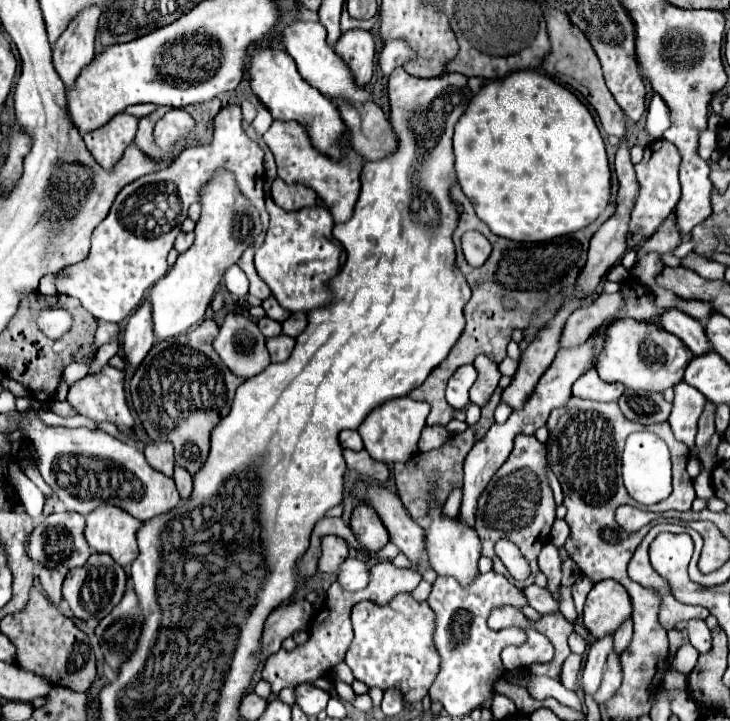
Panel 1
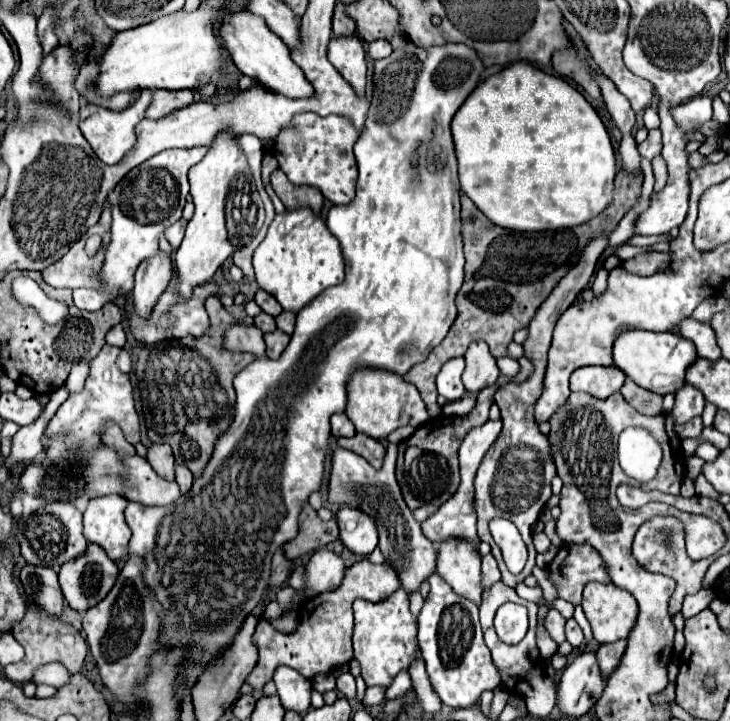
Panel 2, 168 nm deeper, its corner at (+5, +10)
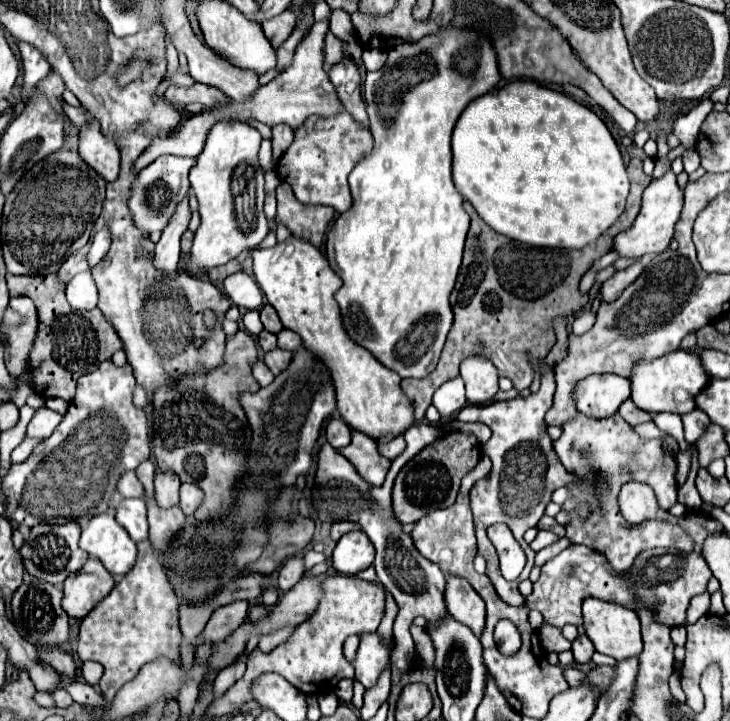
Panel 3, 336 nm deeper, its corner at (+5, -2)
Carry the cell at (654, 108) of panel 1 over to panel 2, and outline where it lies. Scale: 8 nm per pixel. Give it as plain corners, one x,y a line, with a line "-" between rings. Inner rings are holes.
649,106
649,108
645,110
645,114
643,114
643,124
645,124
647,130
655,130
655,128
659,128
661,120
659,120
659,114
657,114
655,106

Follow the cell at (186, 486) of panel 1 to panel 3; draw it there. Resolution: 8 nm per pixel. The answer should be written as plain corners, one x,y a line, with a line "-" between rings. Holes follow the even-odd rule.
181,484
181,510
185,516
193,516
193,512
199,508
203,502
203,492
197,488
197,484

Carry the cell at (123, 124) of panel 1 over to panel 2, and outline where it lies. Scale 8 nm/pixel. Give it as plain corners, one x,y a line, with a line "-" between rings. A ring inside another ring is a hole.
143,90
141,96
135,100
135,104
131,104
127,110
123,112
113,112
107,108
101,108
97,104
85,104
79,112
79,128
83,132
83,136
87,138
87,142
91,144
93,152
105,162
105,164
117,164
135,144
135,126
143,120
145,110
151,102
151,90

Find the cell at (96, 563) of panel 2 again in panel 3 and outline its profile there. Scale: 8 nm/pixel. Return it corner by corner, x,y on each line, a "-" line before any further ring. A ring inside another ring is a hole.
89,558
81,572
65,580
63,608
73,618
85,618
115,586
113,576
97,558

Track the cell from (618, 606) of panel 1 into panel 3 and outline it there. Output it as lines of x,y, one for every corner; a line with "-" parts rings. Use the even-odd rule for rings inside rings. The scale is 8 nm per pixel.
587,598
583,602
583,618
585,618
585,634
591,638
597,652
613,656
615,660
625,660
641,654
643,642
641,642
639,616
635,610
629,610
613,602
603,602
597,598

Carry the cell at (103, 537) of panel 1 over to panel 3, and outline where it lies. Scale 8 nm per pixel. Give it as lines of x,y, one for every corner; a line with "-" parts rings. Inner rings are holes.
113,508
89,520
79,544
89,556
99,558
113,576
127,574
137,558
137,546
129,540
125,528
117,524

